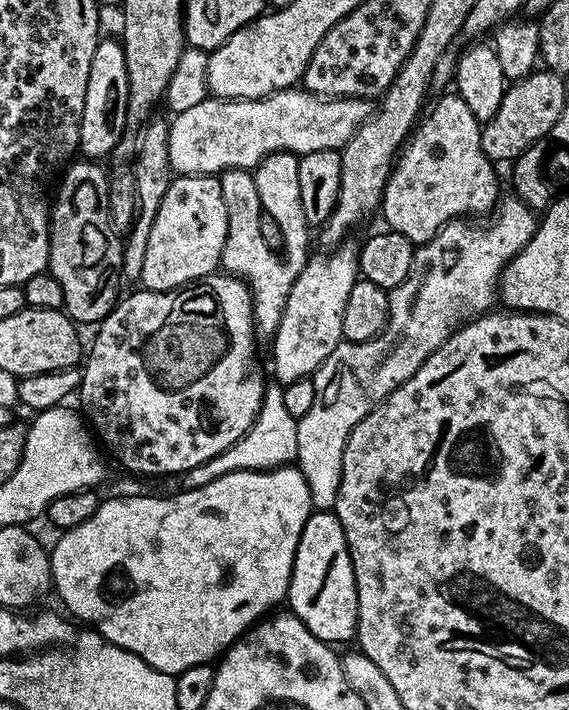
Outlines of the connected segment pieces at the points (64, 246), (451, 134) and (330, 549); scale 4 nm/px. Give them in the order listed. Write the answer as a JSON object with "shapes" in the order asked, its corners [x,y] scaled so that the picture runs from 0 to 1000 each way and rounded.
{"shapes":[[[[146,230],[118,232],[121,237],[112,248],[112,261],[100,268],[98,283],[90,283],[83,382],[90,383],[95,392],[102,392],[102,403],[109,403],[111,438],[118,439],[121,448],[141,459],[146,456],[169,459],[195,442],[207,427],[204,400],[197,393],[206,393],[207,379],[213,376],[214,338],[190,313],[186,277],[192,249],[183,248],[174,230]]],[[[793,132],[777,137],[756,152],[726,182],[721,196],[705,204],[675,259],[671,277],[671,294],[675,293],[675,304],[682,308],[680,320],[691,327],[707,328],[731,346],[759,338],[784,314],[819,304],[822,299],[847,297],[851,286],[863,285],[872,262],[866,227],[856,223],[842,206],[847,175],[826,158],[819,144],[807,134]]],[[[555,718],[541,728],[538,741],[531,746],[531,758],[524,763],[524,775],[513,799],[513,813],[506,827],[503,851],[508,851],[511,866],[522,868],[569,906],[598,910],[603,901],[619,901],[626,893],[629,870],[629,831],[622,797],[615,786],[615,775],[608,763],[608,752],[601,746],[601,735],[591,728],[589,720]]]]}

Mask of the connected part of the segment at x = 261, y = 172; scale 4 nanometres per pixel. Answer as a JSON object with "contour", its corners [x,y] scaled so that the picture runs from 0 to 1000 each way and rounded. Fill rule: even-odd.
{"contour":[[[482,214],[452,231],[446,244],[434,237],[402,237],[383,248],[401,297],[401,328],[387,355],[387,372],[395,385],[420,389],[436,401],[436,410],[443,414],[443,448],[452,469],[466,476],[485,472],[510,403],[534,379],[545,359],[545,317],[529,290],[525,238],[527,227],[518,215]],[[462,293],[489,318],[492,335],[499,339],[496,355],[501,361],[478,355],[464,334],[464,321],[457,317],[457,297]]]}

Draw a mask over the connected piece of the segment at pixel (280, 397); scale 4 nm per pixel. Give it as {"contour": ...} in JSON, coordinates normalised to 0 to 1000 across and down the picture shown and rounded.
{"contour":[[[483,532],[473,534],[464,545],[462,572],[441,606],[390,639],[322,666],[318,683],[341,689],[366,683],[376,673],[395,670],[399,666],[471,663],[476,659],[501,658],[520,648],[522,625],[522,587],[513,586],[503,575],[496,539]]]}

